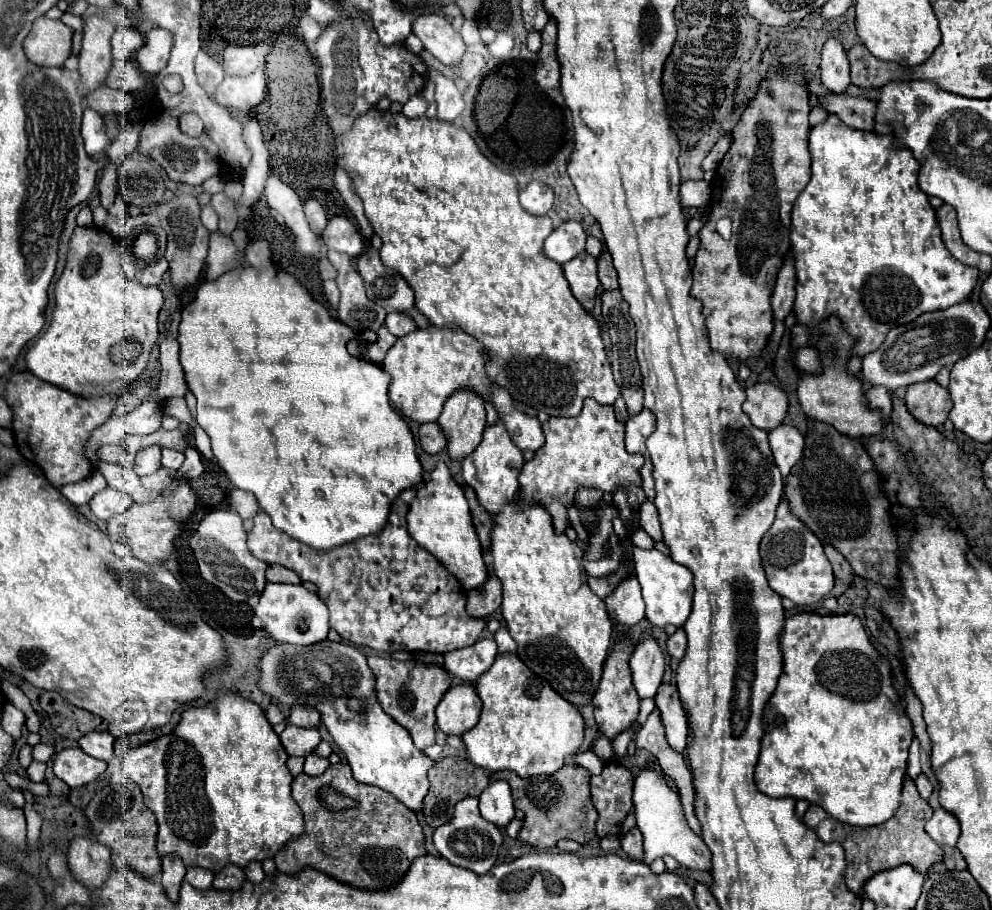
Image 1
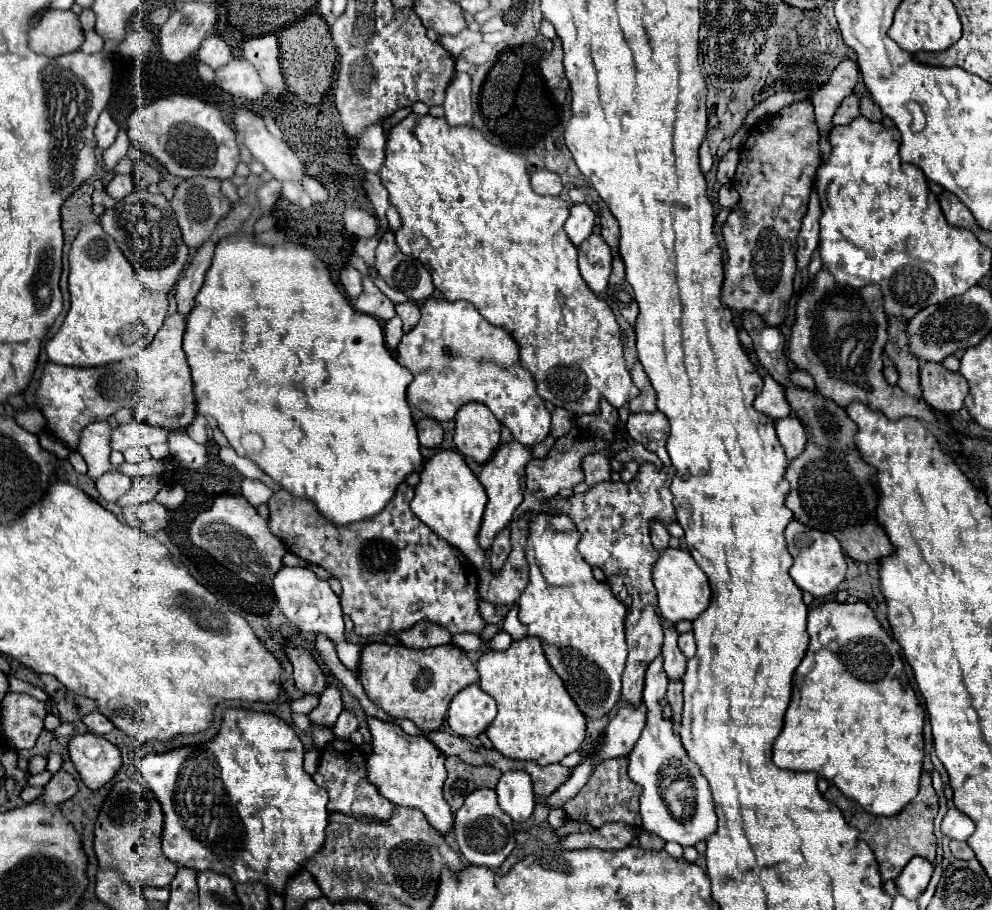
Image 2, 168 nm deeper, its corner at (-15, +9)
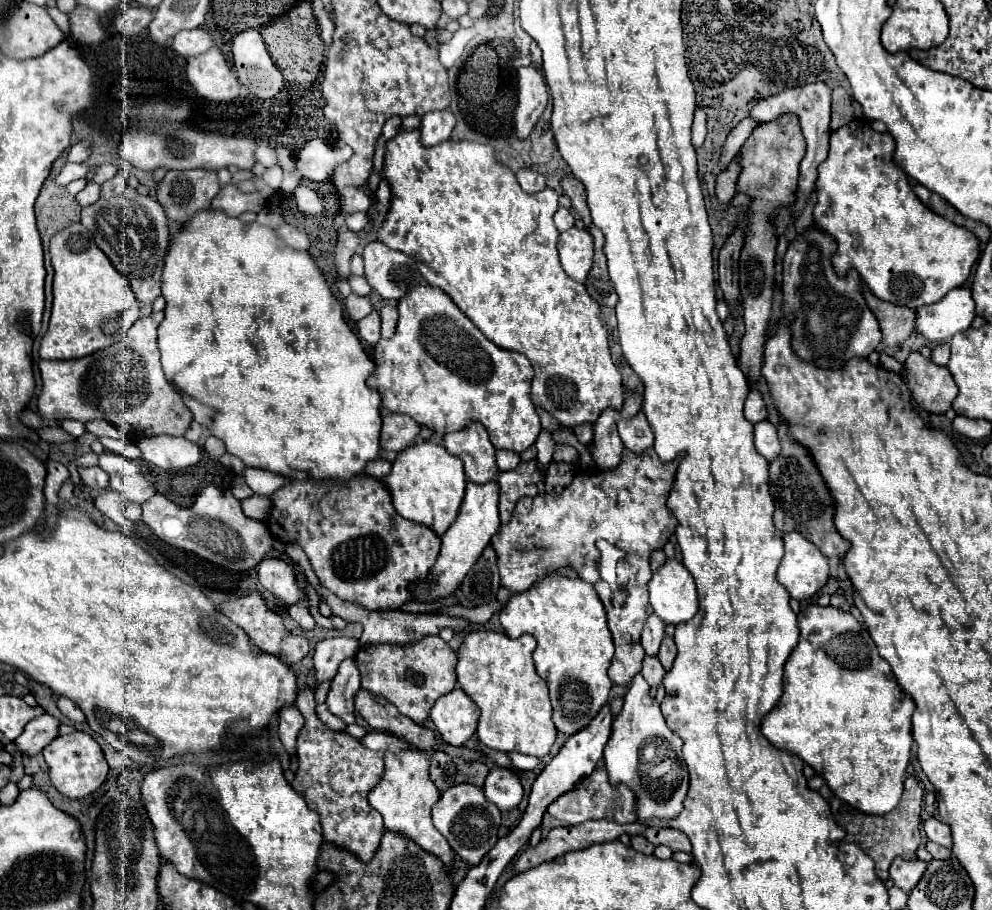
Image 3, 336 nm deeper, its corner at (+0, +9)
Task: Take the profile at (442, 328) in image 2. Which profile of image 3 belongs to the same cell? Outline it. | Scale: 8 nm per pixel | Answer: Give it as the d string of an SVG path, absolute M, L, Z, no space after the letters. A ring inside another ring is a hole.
M427 284L415 286L405 298L399 300L397 308L399 308L397 332L393 334L393 338L389 338L389 340L379 340L379 342L377 342L377 346L375 346L375 350L373 350L373 362L375 362L377 370L375 370L375 374L369 378L369 386L381 390L381 396L383 396L383 402L381 402L381 404L383 404L383 408L387 408L389 412L395 412L395 414L407 414L407 416L411 416L415 422L419 422L421 426L427 426L427 428L431 428L431 430L435 430L435 432L441 432L441 434L461 430L469 420L479 420L479 422L487 428L487 432L489 432L491 442L493 442L495 448L513 450L513 452L519 452L519 454L521 454L523 450L527 450L527 448L535 442L535 438L539 436L539 432L541 432L539 416L537 416L535 406L533 406L533 402L531 402L531 398L529 398L529 386L531 386L531 378L533 378L533 368L531 368L529 360L527 360L523 354L517 354L517 352L503 350L503 348L495 346L495 344L453 304L453 300L449 300L449 296L447 296L443 290L439 290L439 288L431 288L431 286L427 286Z

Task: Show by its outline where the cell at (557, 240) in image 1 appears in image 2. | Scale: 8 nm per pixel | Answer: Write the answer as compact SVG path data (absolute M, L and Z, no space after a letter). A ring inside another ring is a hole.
M574 204L570 208L570 216L566 220L566 234L568 238L580 246L580 242L584 242L584 238L588 238L592 234L592 228L594 228L594 212L590 210L588 204Z

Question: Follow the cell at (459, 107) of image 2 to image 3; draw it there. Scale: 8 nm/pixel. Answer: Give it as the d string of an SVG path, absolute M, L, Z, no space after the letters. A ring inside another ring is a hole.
M451 110L429 112L421 120L421 142L425 146L439 144L451 136L453 126L455 126L455 118L453 118Z

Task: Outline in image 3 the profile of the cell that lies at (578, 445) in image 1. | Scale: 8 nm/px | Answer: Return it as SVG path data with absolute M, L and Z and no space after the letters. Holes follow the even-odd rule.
M533 458L531 462L521 462L513 472L509 470L497 474L497 482L501 486L501 502L499 502L501 524L509 522L517 498L537 494L537 482L543 482L545 474L547 468L539 466L537 458Z

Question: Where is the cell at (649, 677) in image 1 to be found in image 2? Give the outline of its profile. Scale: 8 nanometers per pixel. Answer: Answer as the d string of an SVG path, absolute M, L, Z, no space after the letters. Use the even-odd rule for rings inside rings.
M660 656L646 670L646 686L642 702L648 708L648 720L640 740L628 754L628 776L642 786L640 816L642 830L660 836L666 842L678 842L680 846L694 846L716 832L716 814L710 798L710 788L696 762L690 760L682 746L680 736L672 728L672 720L664 718L660 698L666 696L668 676L664 674Z

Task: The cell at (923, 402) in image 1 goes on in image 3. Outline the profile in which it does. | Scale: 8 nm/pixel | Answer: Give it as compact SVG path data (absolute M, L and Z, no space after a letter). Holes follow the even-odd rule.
M911 352L905 366L905 384L913 400L927 412L945 414L957 396L957 384L945 366L937 366L921 352Z

